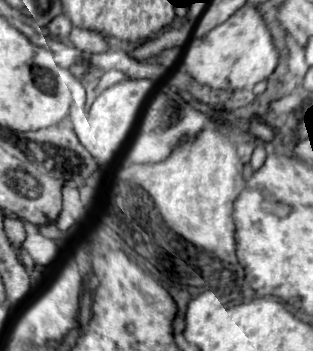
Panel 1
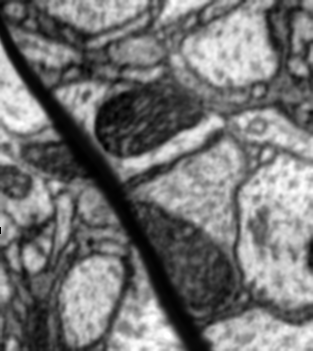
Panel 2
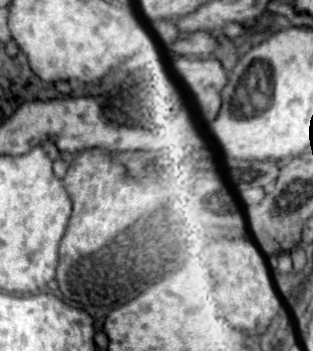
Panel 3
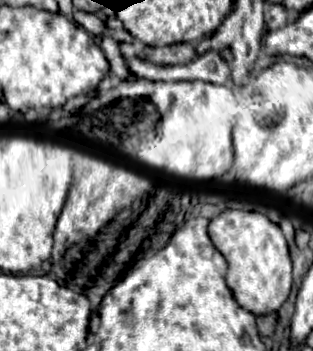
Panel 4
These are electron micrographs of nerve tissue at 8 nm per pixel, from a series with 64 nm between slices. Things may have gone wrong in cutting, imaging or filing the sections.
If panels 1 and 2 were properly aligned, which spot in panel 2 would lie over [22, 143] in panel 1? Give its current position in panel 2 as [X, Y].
[15, 142]

